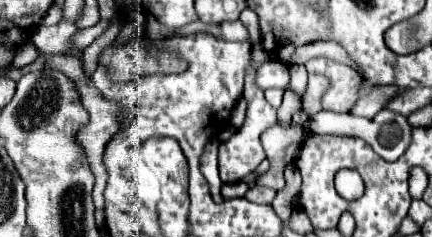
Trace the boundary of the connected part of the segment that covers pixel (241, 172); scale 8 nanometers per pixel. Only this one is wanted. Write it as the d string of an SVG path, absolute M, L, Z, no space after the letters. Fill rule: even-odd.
M251 59L244 79L244 97L248 99L248 111L252 109L252 113L256 113L254 109L260 109L260 121L244 121L244 125L228 139L220 143L220 153L218 153L218 171L220 171L220 179L222 183L236 183L242 177L246 177L248 173L252 173L256 169L256 165L266 159L266 154L262 145L260 145L260 135L274 125L276 121L276 109L264 99L264 91L256 87L256 70Z

